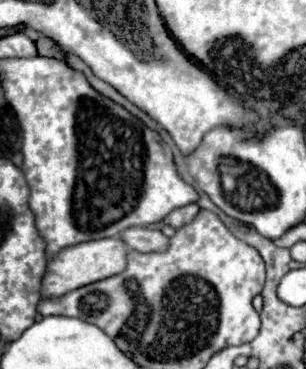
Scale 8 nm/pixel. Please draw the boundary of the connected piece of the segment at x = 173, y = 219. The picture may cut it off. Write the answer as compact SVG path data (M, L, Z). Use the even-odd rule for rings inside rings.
M196 203L186 205L186 207L180 207L180 209L174 209L172 213L168 213L168 215L166 215L164 223L166 223L166 225L172 225L174 229L180 229L182 225L190 223L190 221L196 217L196 213L198 213L198 211L200 211L200 209L198 209L198 205L196 205Z

